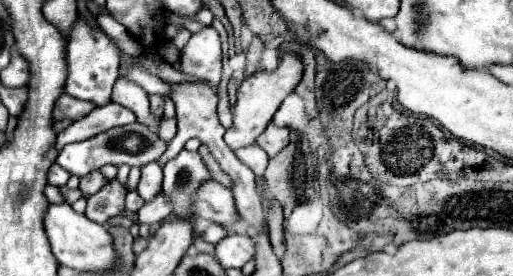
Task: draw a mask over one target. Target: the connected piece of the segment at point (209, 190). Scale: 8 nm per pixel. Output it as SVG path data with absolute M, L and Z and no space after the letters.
M214 179L204 181L196 189L192 197L192 213L202 219L214 221L222 227L228 227L230 223L238 219L238 213L234 209L232 191Z

